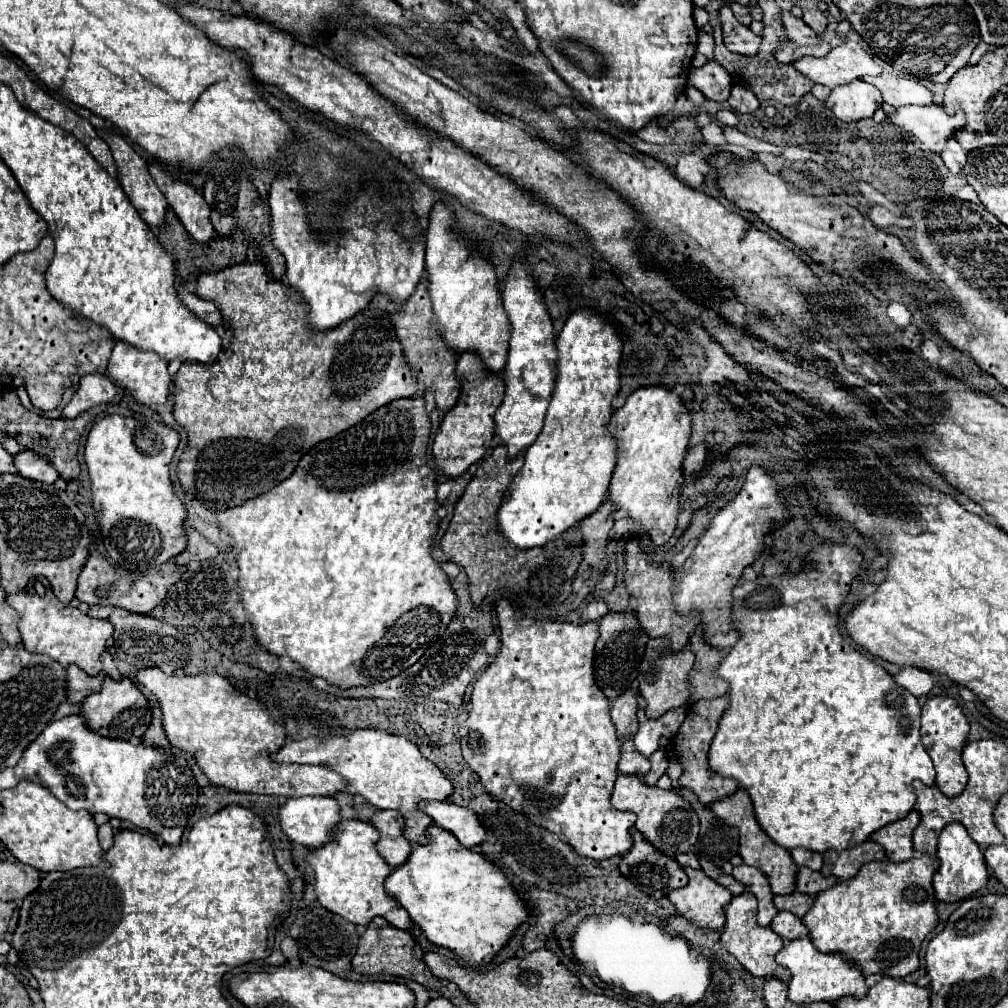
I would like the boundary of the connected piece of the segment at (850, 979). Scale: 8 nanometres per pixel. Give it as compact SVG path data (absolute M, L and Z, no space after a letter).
M800 937L794 941L786 941L784 947L776 953L776 963L786 967L792 973L792 979L788 983L788 999L792 1003L812 1003L812 1001L838 1001L840 997L852 995L856 999L862 999L868 991L864 977L860 969L848 961L844 961L840 955L820 953L810 937Z

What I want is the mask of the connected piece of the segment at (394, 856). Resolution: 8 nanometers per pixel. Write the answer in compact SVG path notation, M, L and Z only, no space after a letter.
M376 811L370 819L370 825L380 833L380 839L376 843L380 857L390 867L398 867L400 863L404 863L412 845L402 835L402 815L398 811Z

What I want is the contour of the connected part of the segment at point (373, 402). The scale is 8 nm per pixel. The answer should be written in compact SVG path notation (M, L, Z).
M240 263L234 267L226 267L222 271L216 273L204 273L198 279L196 291L194 291L200 299L208 299L212 301L220 313L222 319L228 327L232 327L234 333L234 341L230 341L230 345L226 349L220 351L218 359L214 361L214 365L206 365L203 363L182 363L176 377L174 377L174 419L178 421L178 425L184 427L184 431L188 433L188 445L178 461L176 473L178 473L178 483L184 489L184 493L190 499L198 499L202 501L208 509L212 511L222 511L222 509L230 509L236 505L242 505L244 501L258 497L260 493L270 491L274 485L282 483L284 479L288 479L294 471L294 467L298 465L298 461L302 459L302 455L306 455L316 443L336 437L338 433L350 429L352 425L360 423L364 417L368 417L372 411L376 411L378 407L394 401L394 399L408 399L418 391L416 385L416 377L410 373L410 369L404 363L404 355L402 355L402 347L398 343L398 339L394 337L392 329L390 329L390 321L374 311L374 309L364 309L362 313L358 313L352 321L346 321L344 325L328 331L328 333L314 333L312 329L308 329L306 323L306 315L308 315L308 307L304 305L302 297L290 289L284 287L280 281L272 279L262 263Z

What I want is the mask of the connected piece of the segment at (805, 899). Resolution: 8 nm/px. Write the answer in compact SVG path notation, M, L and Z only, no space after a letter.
M790 893L790 895L774 895L774 905L778 911L790 911L796 917L804 917L806 911L812 907L814 897L812 895L804 895L804 893Z

